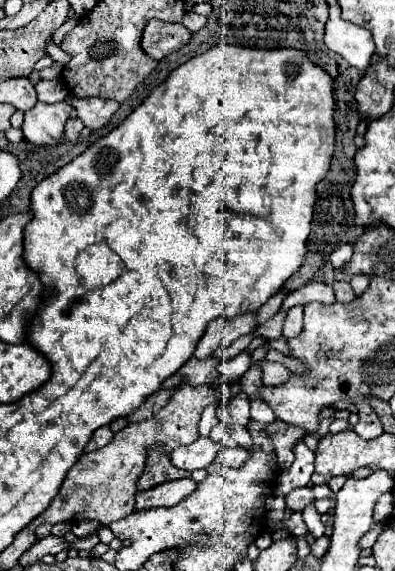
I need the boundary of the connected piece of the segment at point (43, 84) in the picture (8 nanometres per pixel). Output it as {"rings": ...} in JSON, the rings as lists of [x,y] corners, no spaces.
{"rings":[[[52,79],[52,81],[40,81],[36,85],[36,93],[38,93],[38,101],[56,103],[68,95],[68,89],[60,79]]]}

